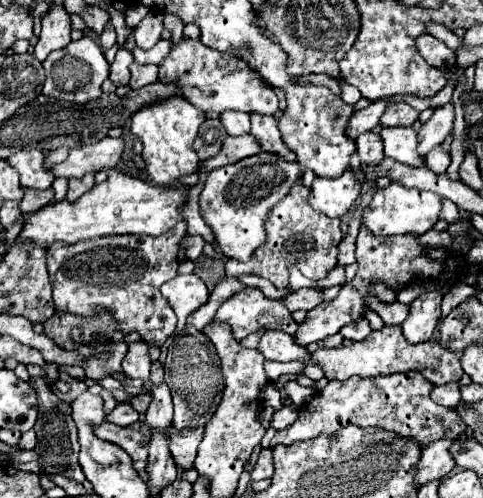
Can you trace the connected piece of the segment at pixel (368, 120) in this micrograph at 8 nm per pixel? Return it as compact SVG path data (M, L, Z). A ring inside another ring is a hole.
M378 100L378 102L372 102L370 106L366 106L362 110L356 110L354 116L350 118L346 134L356 140L362 132L368 132L368 130L376 128L380 118L382 118L382 112L386 110L386 106L388 106L386 100Z

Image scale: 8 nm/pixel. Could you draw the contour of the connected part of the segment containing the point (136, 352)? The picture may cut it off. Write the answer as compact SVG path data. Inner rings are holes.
M138 342L128 346L128 354L122 362L122 370L128 378L140 378L144 382L150 380L150 366L152 360L148 356L148 346L146 342Z

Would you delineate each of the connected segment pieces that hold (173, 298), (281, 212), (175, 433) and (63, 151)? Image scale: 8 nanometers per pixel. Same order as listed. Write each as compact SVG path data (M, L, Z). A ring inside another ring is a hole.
M178 274L176 278L172 278L166 284L162 284L160 290L168 298L168 302L174 308L177 316L175 332L160 348L159 361L164 366L168 346L184 328L188 314L194 312L194 310L198 310L202 304L206 304L206 300L208 300L208 286L196 274Z
M296 182L290 194L284 200L280 200L268 214L266 242L258 246L258 250L252 254L248 262L238 262L234 258L228 260L226 276L238 278L242 274L256 274L270 280L276 288L286 290L290 280L290 266L296 266L306 278L316 282L322 280L328 274L328 270L336 266L342 230L338 218L326 218L322 212L312 210L308 198L310 198L310 190L302 182Z
M170 428L170 450L176 464L182 470L194 468L196 448L202 442L202 434L204 434L204 428L184 428L184 430Z
M62 146L62 148L58 148L58 150L54 150L54 152L50 152L48 156L46 156L46 170L50 170L54 164L58 164L58 162L62 162L62 160L66 160L66 156L68 156L68 148L66 146Z

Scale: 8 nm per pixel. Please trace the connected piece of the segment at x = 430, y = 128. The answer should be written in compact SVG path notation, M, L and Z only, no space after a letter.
M454 102L436 108L432 120L428 120L418 132L418 154L426 156L436 144L442 144L444 138L452 132L452 122L454 122Z

